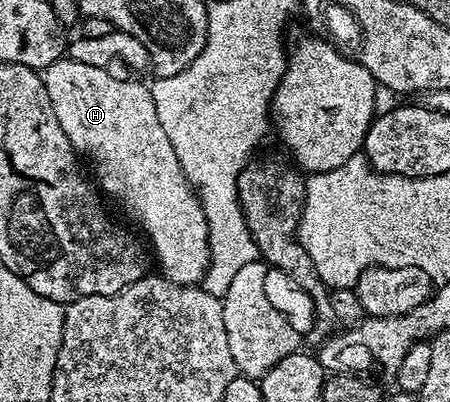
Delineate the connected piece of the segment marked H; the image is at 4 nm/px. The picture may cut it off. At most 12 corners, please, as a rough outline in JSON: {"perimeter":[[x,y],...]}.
{"perimeter":[[67,56],[42,70],[72,147],[199,285],[200,199],[151,87]]}

